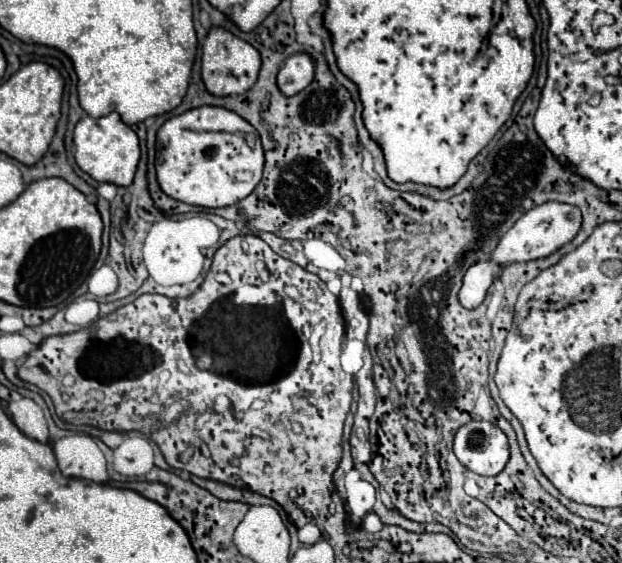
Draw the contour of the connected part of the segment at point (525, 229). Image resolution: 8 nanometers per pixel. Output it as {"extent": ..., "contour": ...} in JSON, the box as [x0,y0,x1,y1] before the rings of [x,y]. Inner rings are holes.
{"extent":[493,201,583,263],"contour":[[[547,201],[533,209],[529,209],[499,241],[499,247],[493,253],[493,259],[497,263],[513,263],[513,261],[535,261],[549,257],[563,245],[575,239],[583,223],[581,211],[575,205],[559,203],[559,201]]]}

